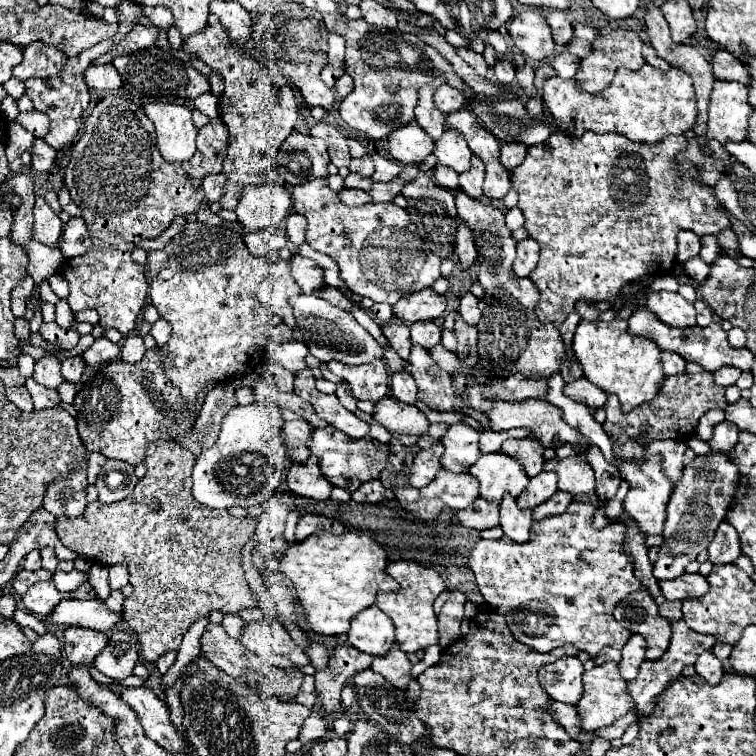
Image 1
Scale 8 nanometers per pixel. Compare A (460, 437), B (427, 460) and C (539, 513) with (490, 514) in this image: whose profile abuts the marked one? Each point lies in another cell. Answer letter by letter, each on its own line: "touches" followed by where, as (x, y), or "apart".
A: apart
B: apart
C: apart

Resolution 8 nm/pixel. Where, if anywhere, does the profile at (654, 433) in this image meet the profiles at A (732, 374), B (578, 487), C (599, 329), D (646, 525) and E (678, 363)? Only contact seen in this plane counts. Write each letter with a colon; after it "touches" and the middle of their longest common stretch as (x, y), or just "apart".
A: touches (716, 382)
B: apart
C: touches (619, 401)
D: touches (629, 440)
E: touches (675, 374)

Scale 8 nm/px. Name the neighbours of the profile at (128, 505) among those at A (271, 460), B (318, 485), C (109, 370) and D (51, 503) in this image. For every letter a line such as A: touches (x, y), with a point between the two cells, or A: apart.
A: touches (194, 496)
B: apart
C: touches (155, 440)
D: touches (74, 516)

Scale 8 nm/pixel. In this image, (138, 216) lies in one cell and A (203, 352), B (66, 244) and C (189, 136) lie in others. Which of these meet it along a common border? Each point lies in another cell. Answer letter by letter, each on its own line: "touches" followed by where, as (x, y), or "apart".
A: touches (147, 280)
B: touches (90, 239)
C: touches (156, 140)

